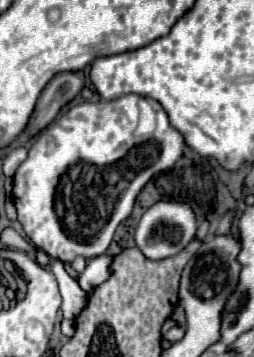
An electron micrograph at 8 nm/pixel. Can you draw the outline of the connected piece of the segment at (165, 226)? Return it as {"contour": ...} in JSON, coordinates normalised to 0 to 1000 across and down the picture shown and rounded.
{"contour":[[[634,560],[618,571],[602,571],[555,611],[539,650],[531,650],[531,678],[539,695],[594,728],[626,728],[626,723],[657,723],[657,717],[689,717],[697,706],[713,706],[760,667],[776,650],[776,622],[768,622],[768,599],[752,588],[744,571],[705,571],[681,560]]]}

